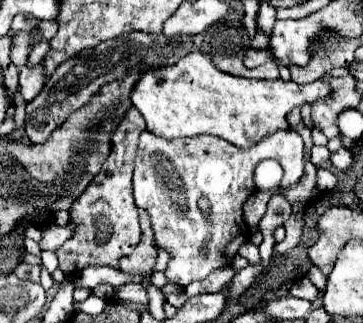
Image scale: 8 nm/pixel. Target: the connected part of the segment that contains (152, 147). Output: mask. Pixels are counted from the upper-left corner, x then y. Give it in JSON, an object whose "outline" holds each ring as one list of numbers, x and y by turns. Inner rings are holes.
{"outline":[[292,129,274,131,250,149,236,147,214,135,160,139,150,131,140,133,134,163,134,199,138,207,150,213,156,247,164,247,172,253,164,271,170,283,186,287,196,279,204,279,212,269,230,265,238,247,246,241,246,235,238,233,246,229,242,205,256,191,252,181,254,167,268,157,284,167,282,187,302,177,304,143],[200,197,210,201,210,215,198,207],[202,245,208,247,202,249]]}

